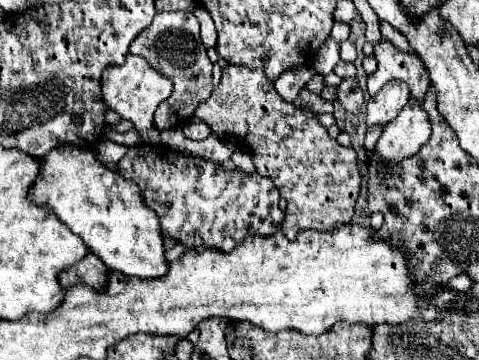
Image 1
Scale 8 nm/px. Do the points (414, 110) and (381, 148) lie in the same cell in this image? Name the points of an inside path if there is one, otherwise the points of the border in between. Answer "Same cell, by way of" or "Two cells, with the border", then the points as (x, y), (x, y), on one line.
Same cell, by way of (412, 130), (390, 151)

